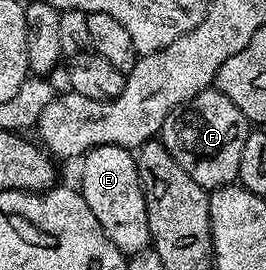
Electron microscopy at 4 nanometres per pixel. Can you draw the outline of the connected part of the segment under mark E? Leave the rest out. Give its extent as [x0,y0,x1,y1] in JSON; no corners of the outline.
[79,146,150,254]

